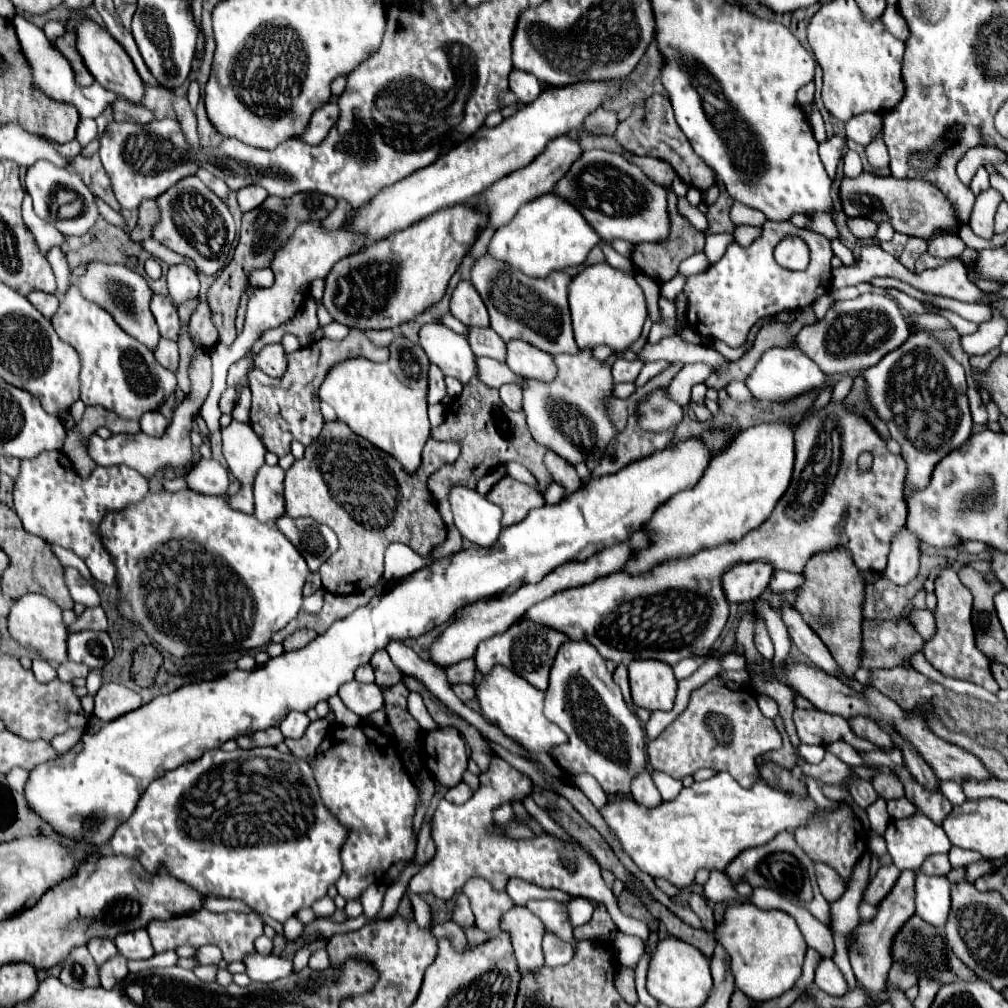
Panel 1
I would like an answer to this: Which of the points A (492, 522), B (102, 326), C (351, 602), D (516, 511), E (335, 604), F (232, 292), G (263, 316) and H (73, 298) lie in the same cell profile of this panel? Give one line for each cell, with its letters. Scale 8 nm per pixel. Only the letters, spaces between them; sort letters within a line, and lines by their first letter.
A
B H
C E
D
F
G

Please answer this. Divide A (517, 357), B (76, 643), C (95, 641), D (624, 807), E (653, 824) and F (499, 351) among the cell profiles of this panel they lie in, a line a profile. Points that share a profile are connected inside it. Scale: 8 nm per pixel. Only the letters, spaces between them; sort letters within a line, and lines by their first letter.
A
B C
D E
F

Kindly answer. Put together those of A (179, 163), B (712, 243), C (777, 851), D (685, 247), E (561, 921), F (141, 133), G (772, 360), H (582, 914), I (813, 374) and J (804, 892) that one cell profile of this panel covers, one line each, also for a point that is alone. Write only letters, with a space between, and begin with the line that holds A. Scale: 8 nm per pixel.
A F
B
C J
D
E
G I
H

